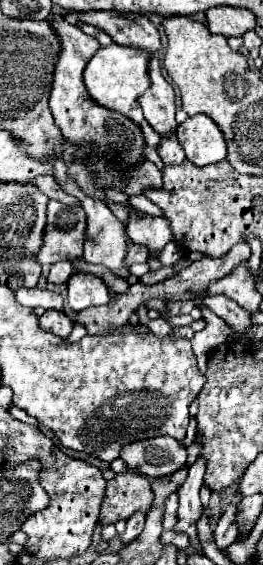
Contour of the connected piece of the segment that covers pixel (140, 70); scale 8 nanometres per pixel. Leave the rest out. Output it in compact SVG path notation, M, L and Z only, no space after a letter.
M112 43L106 49L98 49L94 53L94 57L90 59L90 63L84 69L84 85L88 89L88 95L102 107L110 109L110 111L118 111L122 115L126 115L128 119L132 119L144 133L146 144L158 150L161 137L154 131L146 119L144 119L143 111L138 107L138 95L142 95L148 87L150 87L150 79L148 79L148 53L140 51L140 49L132 49L132 47L122 47Z

